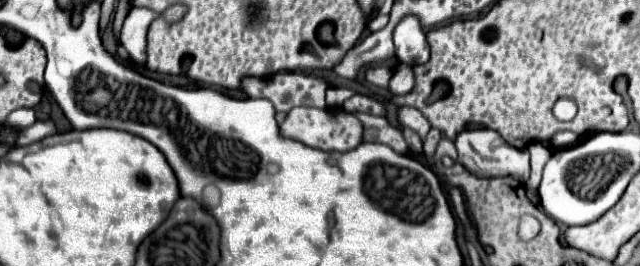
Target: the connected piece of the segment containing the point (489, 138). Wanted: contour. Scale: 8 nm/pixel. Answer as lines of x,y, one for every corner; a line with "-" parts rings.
466,129
456,137
456,149
458,149
458,161
476,177
514,177
522,183
528,181
530,173
530,157
528,149
518,149
506,143
496,131
492,129

